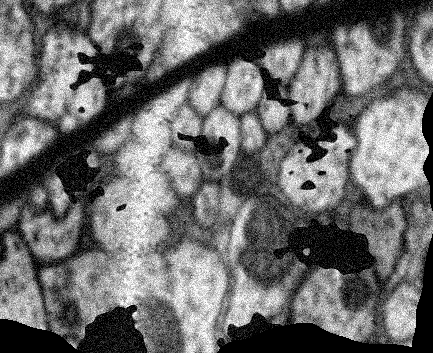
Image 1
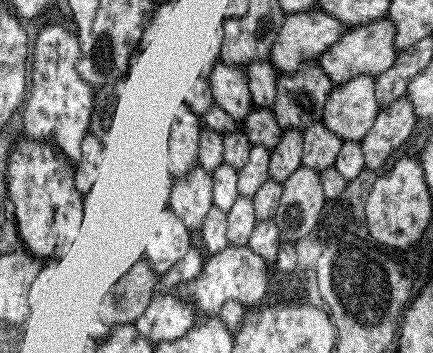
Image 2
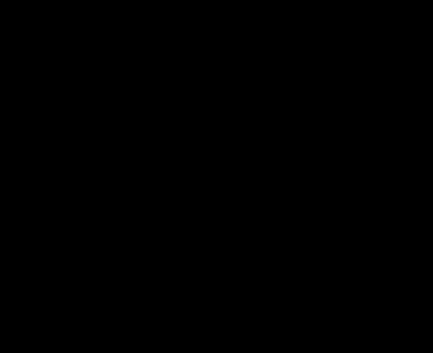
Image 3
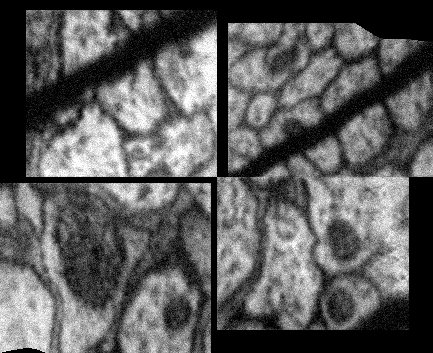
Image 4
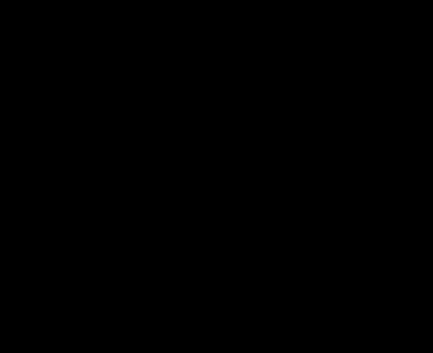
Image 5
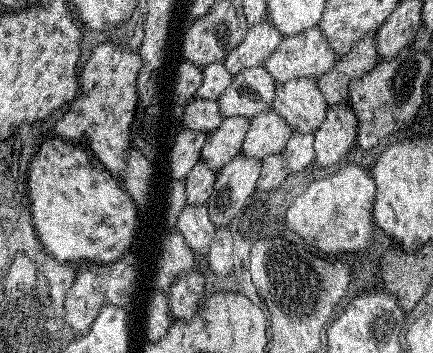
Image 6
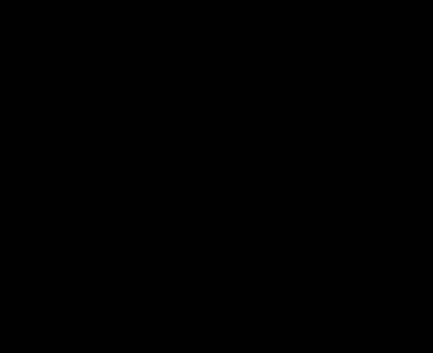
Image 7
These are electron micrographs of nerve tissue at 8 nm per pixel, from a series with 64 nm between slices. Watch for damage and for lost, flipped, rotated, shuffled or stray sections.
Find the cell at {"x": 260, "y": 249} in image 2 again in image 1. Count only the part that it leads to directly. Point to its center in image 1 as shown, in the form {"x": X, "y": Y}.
{"x": 183, "y": 168}

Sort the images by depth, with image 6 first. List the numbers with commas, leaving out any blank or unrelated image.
6, 1, 4, 2

